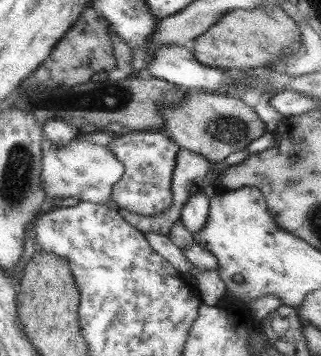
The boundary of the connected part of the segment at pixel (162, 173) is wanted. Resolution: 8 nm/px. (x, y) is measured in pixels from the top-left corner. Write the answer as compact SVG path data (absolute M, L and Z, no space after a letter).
M123 131L107 145L107 151L122 163L121 177L113 184L111 200L119 208L141 217L157 215L172 202L170 181L179 148L162 131Z

